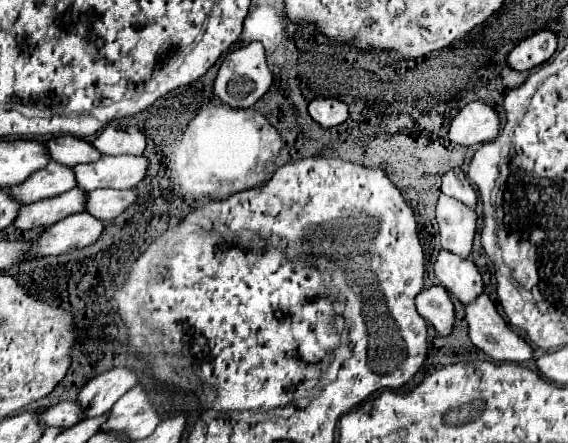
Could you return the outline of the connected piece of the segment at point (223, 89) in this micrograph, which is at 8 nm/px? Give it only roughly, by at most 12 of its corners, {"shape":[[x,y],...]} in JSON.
{"shape":[[260,42],[228,52],[214,94],[250,108],[268,92],[272,72]]}

